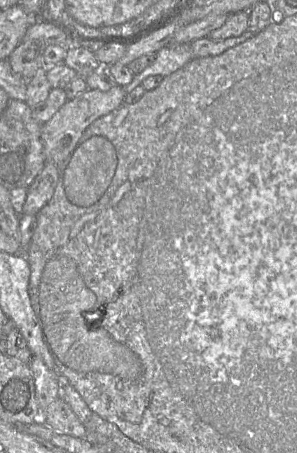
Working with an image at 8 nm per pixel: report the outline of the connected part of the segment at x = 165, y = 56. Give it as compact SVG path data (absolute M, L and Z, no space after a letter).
M169 44L156 52L156 58L152 65L145 68L141 73L134 75L130 84L123 88L126 94L129 94L142 84L147 77L153 75L161 75L163 77L171 75L193 59L195 58L190 44Z

